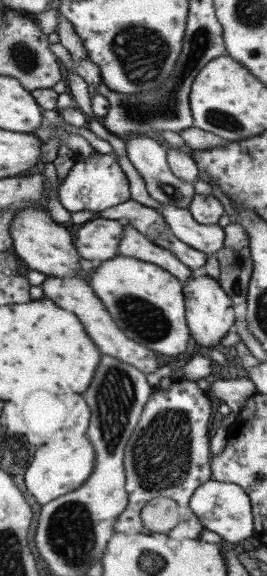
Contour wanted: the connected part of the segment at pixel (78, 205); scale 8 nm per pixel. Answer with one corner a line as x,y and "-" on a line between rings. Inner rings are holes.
96,154
93,158
86,158
84,161
76,156
74,165
59,185
58,199
69,212
76,213
86,209
93,211
97,216
104,209
116,207
130,200
130,181
122,171
122,167
118,165
117,157
112,154

